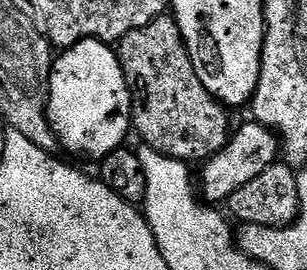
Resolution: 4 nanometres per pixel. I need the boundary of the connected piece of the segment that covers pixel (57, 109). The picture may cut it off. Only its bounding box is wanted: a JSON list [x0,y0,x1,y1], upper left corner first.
[46,41,132,159]

